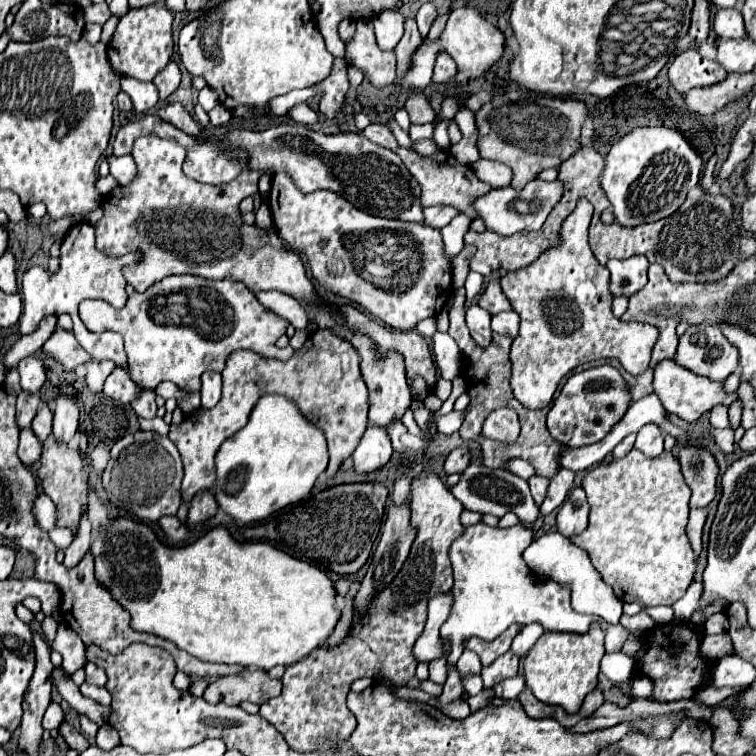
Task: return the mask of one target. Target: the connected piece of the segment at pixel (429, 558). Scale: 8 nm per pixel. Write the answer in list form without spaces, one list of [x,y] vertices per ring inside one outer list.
[[[423,470],[411,484],[411,524],[419,530],[411,554],[395,580],[371,600],[365,616],[353,622],[347,636],[335,648],[315,648],[307,660],[299,660],[281,676],[283,692],[261,706],[261,716],[271,720],[285,736],[291,748],[299,752],[335,752],[337,742],[347,740],[357,722],[351,712],[345,712],[345,694],[353,680],[361,676],[375,676],[377,672],[397,684],[405,686],[415,676],[417,660],[413,658],[413,644],[427,622],[427,600],[435,592],[447,592],[453,586],[453,570],[449,560],[451,542],[463,534],[459,516],[463,504],[451,496],[439,476]]]

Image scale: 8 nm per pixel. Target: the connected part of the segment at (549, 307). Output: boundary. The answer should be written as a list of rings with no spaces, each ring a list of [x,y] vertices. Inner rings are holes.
[[[563,240],[561,246],[545,252],[533,264],[507,272],[507,276],[501,278],[501,288],[513,310],[521,316],[521,328],[511,346],[511,390],[515,400],[519,400],[523,406],[531,410],[545,408],[565,374],[579,364],[597,358],[615,358],[629,374],[643,374],[647,370],[651,350],[659,338],[659,328],[641,322],[627,324],[611,314],[613,296],[609,292],[609,272],[605,266],[597,264],[585,240]]]

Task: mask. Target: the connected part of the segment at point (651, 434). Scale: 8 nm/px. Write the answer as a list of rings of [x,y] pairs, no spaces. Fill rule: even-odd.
[[[647,424],[647,426],[643,426],[639,430],[635,448],[641,450],[649,458],[655,458],[655,456],[659,456],[663,452],[663,434],[657,428],[657,424]]]

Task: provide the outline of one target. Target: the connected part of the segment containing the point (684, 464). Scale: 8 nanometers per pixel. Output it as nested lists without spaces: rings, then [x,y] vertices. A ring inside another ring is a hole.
[[[681,446],[677,460],[681,464],[681,472],[685,482],[689,484],[689,488],[693,490],[691,494],[691,508],[705,508],[717,492],[717,476],[719,476],[719,466],[715,456],[707,450],[707,448],[699,448],[699,446]]]

